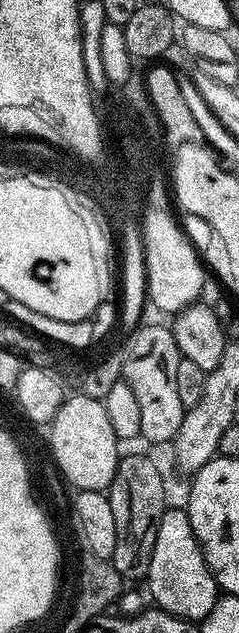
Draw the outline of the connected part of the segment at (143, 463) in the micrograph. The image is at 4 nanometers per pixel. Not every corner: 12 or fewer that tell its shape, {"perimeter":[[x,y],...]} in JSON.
{"perimeter":[[145,454],[117,463],[107,491],[110,561],[125,582],[146,579],[165,478]]}

